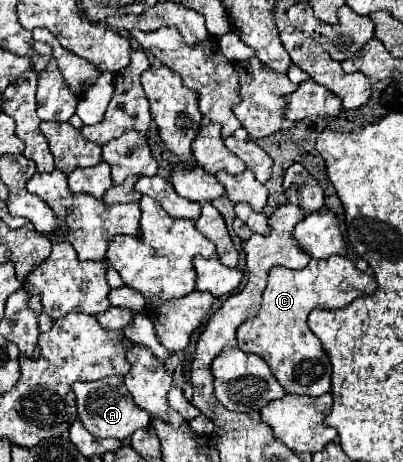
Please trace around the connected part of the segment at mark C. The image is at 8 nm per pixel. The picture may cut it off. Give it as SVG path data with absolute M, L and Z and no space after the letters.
M332 255L330 259L312 259L300 271L274 267L268 273L268 285L258 315L242 323L236 331L238 347L246 353L260 355L286 393L320 397L330 391L332 365L320 339L306 327L308 313L314 307L340 309L374 291L376 279L358 271L350 259L338 255Z

